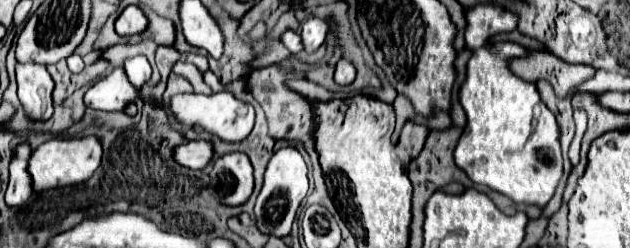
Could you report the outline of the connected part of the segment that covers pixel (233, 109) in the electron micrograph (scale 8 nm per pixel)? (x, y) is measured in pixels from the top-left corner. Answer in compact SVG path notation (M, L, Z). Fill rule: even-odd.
M218 91L212 95L198 95L198 93L174 95L172 111L182 123L198 125L226 141L242 141L252 131L254 125L254 107L242 99L236 99L236 95L230 91Z

